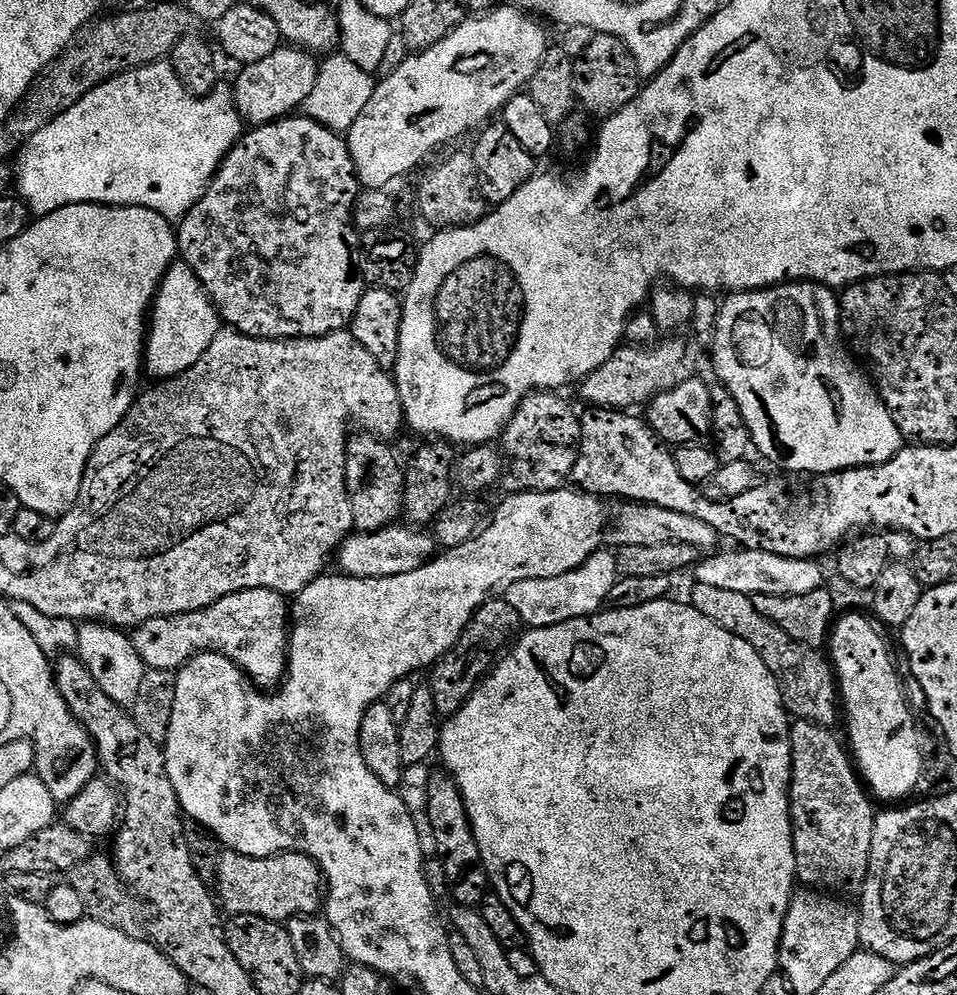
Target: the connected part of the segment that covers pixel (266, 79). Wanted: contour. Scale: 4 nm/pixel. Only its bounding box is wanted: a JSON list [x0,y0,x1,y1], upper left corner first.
[234,46,322,126]

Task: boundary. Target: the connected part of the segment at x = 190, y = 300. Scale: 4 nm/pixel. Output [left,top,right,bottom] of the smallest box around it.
[146,262,222,382]

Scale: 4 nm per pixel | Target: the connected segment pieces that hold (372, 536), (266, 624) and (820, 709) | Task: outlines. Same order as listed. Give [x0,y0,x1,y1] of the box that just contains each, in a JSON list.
[[338,526,438,578],[131,588,290,690],[730,610,842,728]]

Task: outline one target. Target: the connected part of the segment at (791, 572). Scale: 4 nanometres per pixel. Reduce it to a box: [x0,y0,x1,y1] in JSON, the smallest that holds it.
[694,550,825,596]

